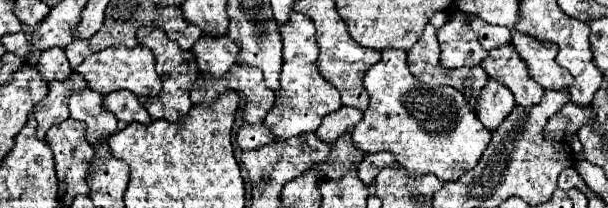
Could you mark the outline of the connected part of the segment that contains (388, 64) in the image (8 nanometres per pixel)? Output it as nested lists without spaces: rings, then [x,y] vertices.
[[[383,49],[383,57],[375,65],[371,65],[365,73],[363,85],[369,93],[369,107],[363,113],[361,123],[353,129],[355,145],[365,153],[377,153],[377,151],[391,151],[397,159],[397,163],[407,171],[409,177],[419,177],[433,173],[441,181],[457,179],[463,171],[469,171],[477,165],[479,157],[483,155],[487,143],[491,141],[491,131],[477,119],[475,111],[469,107],[469,101],[465,95],[461,95],[457,89],[441,85],[441,87],[427,87],[425,83],[419,83],[415,79],[405,63],[405,51],[403,49]]]

